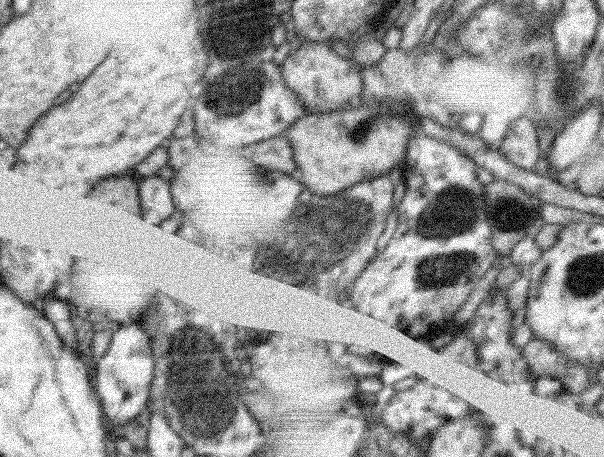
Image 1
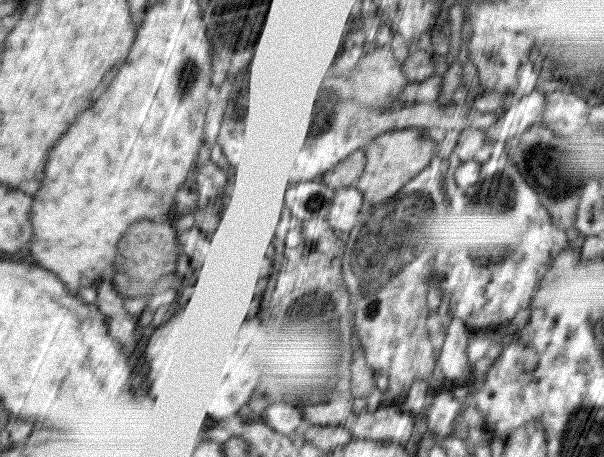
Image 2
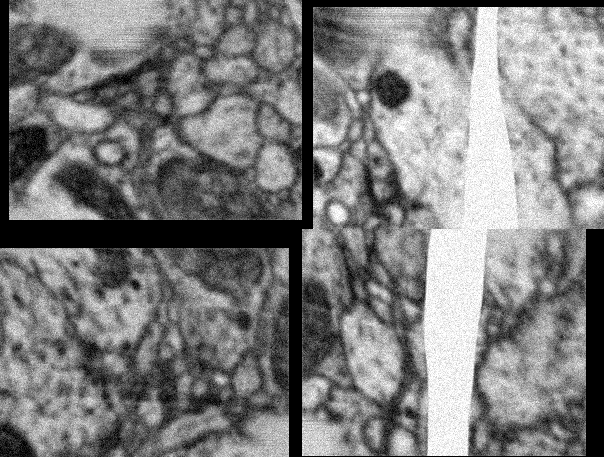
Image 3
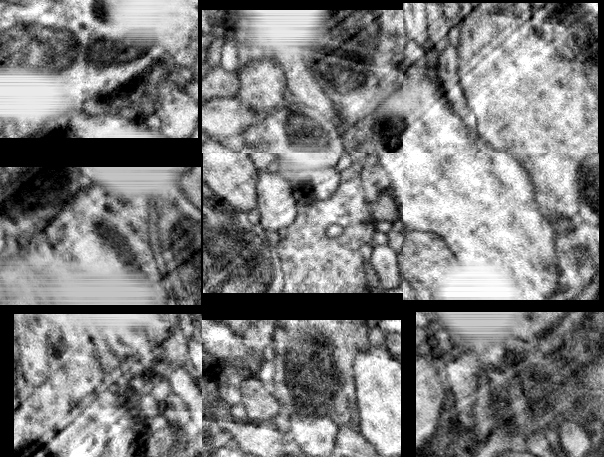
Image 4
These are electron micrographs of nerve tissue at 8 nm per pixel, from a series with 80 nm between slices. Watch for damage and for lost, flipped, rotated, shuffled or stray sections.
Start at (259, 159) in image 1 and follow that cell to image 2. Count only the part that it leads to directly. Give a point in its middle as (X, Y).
(344, 175)

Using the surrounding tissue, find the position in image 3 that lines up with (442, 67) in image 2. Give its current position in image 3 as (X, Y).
(198, 44)

